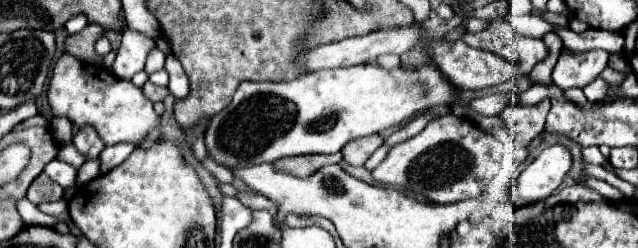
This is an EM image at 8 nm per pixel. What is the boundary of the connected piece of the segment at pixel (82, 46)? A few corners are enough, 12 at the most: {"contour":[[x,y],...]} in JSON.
{"contour":[[90,23],[66,37],[66,51],[86,63],[102,65],[94,43],[106,33]]}

